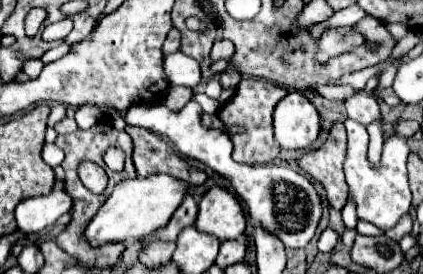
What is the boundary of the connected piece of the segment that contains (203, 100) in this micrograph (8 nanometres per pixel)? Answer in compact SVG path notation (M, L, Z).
M194 94L194 96L192 96L192 100L194 100L194 102L198 102L206 114L216 114L216 110L218 110L218 106L220 106L220 102L218 102L218 100L208 98L206 94Z

